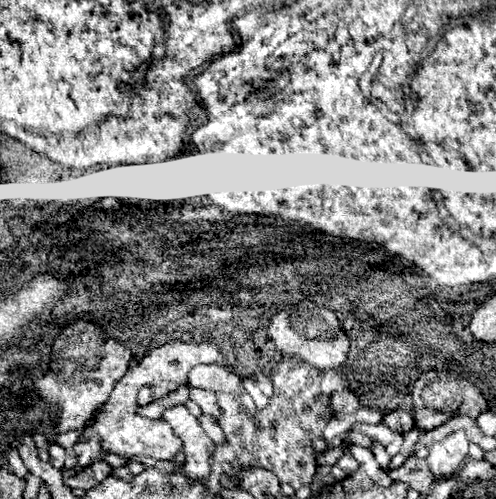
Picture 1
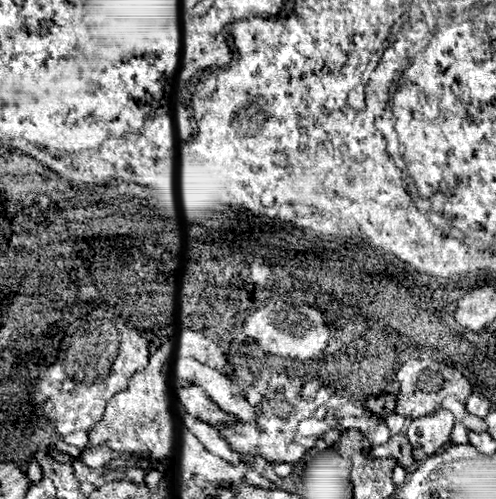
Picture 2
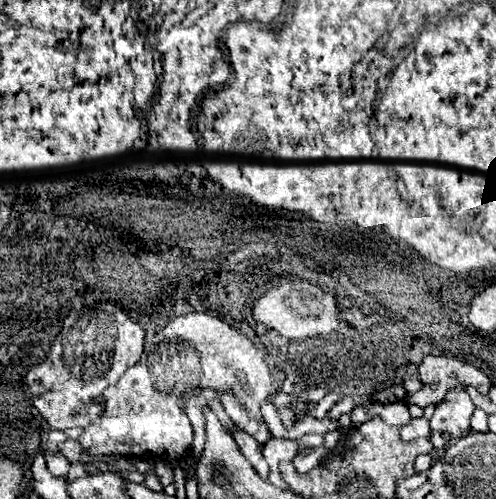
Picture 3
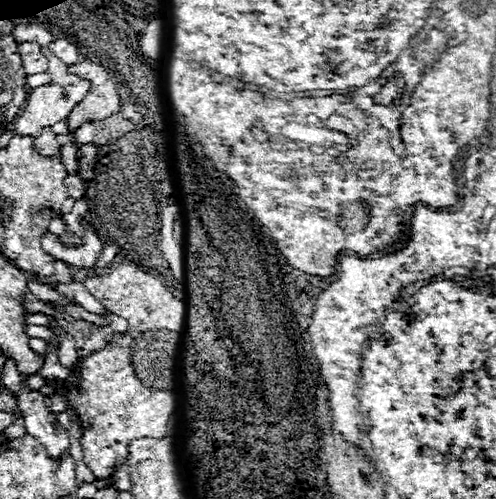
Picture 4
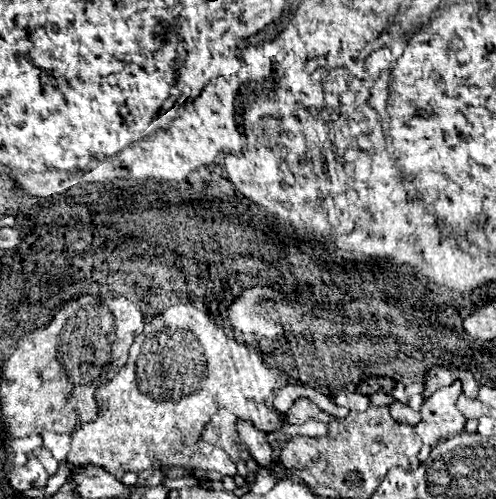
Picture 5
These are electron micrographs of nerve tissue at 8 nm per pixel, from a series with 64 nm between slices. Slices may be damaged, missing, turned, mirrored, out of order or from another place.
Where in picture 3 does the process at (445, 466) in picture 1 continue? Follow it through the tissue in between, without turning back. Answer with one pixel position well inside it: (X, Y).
(451, 419)

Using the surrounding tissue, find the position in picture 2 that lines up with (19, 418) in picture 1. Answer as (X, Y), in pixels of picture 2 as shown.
(32, 414)

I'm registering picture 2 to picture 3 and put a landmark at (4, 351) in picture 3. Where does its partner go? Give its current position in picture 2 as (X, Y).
(1, 357)

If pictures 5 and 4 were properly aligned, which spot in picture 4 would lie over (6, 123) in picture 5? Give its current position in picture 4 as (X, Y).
(414, 449)

